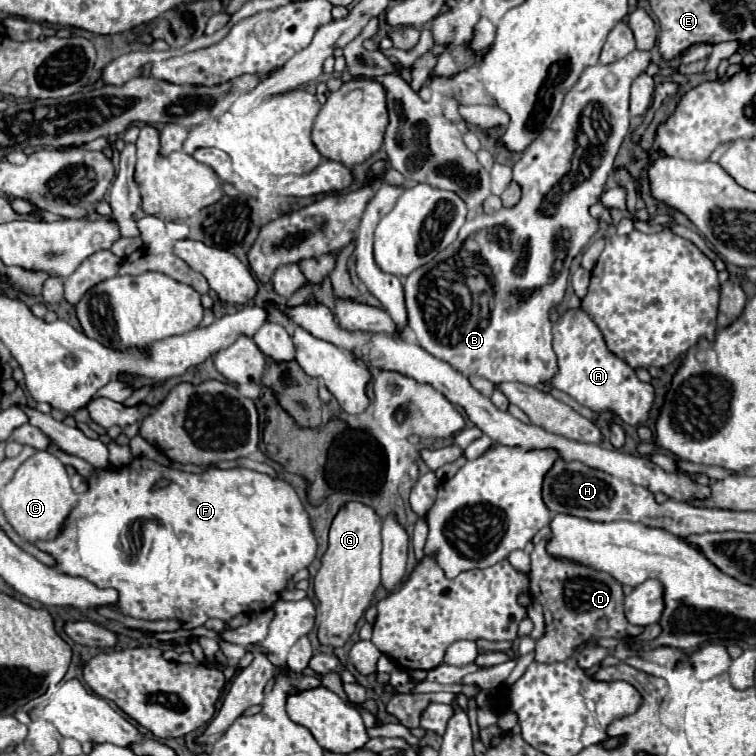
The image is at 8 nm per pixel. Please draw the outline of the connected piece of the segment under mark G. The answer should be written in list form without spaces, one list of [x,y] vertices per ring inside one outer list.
[[[347,502],[345,506],[341,506],[329,526],[329,546],[321,558],[321,568],[315,576],[315,594],[319,598],[317,636],[323,646],[343,646],[347,642],[347,638],[355,632],[359,618],[369,608],[373,592],[377,590],[377,586],[381,582],[379,556],[381,556],[381,516],[371,506],[365,506],[361,502]]]

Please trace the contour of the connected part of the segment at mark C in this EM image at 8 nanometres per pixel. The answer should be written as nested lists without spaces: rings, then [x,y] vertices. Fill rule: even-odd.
[[[35,452],[17,468],[13,478],[5,486],[3,500],[3,514],[5,508],[7,512],[13,512],[13,516],[5,516],[7,522],[21,538],[35,544],[37,540],[51,540],[59,536],[71,508],[77,504],[77,494],[69,484],[65,466],[51,452]]]

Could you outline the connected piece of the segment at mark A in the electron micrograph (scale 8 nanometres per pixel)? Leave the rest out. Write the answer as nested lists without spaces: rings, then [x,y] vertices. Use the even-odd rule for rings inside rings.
[[[567,310],[553,324],[553,352],[559,372],[551,378],[551,384],[557,390],[567,392],[581,406],[593,412],[609,412],[629,426],[639,426],[649,420],[655,402],[653,386],[641,382],[631,366],[607,350],[599,328],[583,310]]]

